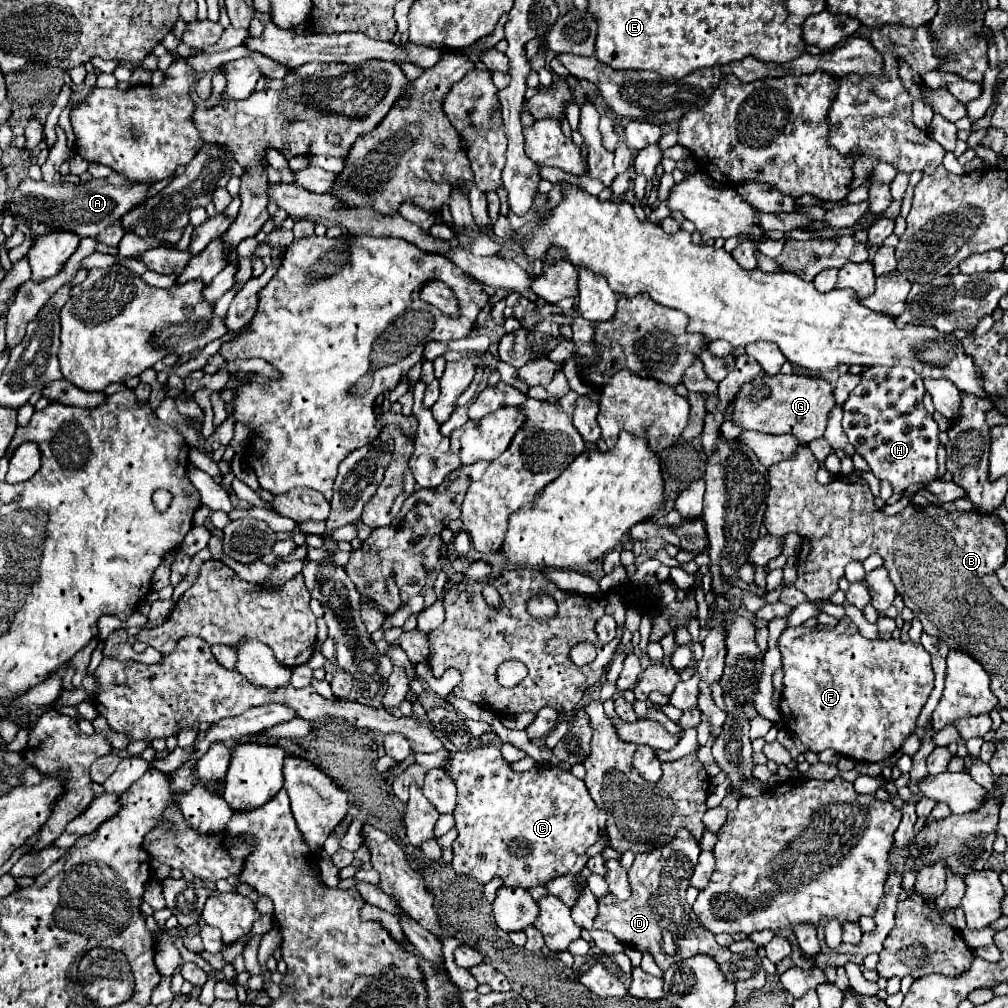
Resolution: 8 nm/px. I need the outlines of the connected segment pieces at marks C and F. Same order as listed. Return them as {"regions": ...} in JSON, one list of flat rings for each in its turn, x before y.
{"regions":[[[482,745,472,751,456,751,442,769,450,775,458,789,458,805,454,811,458,837,452,843,452,867,456,873,470,875,480,883,500,877,504,879,504,885,522,885,524,889,530,889,546,885,566,873,576,875,586,867,590,859,586,849,596,843,600,827,596,817,598,807,594,807,584,781,558,767,536,765,526,773,514,771,494,745]],[[842,617,838,621,836,627,826,627,826,625,818,625,818,627,792,627,792,629,786,629,782,635,780,635,780,651,782,651,782,663,784,663,784,691,782,691,782,699,780,699,780,711,782,711,782,719,786,723,786,727,804,743,808,745,810,751,814,753,820,753,824,749,832,749,836,751,838,755,844,755,844,757,850,757,850,759,856,759,856,761,866,761,866,763,880,763,884,759,888,759,890,755,894,755,896,751,900,751,902,743,906,737,910,737,916,729,916,719,920,715,920,709,924,707,926,703,926,697,930,695,932,687,934,687,934,671,932,671,932,665,930,665,930,655,928,651,918,643,918,641,906,641,902,643,900,639,888,639,888,641,882,641,882,639,864,639,858,631,858,627,848,619,848,617]]]}

